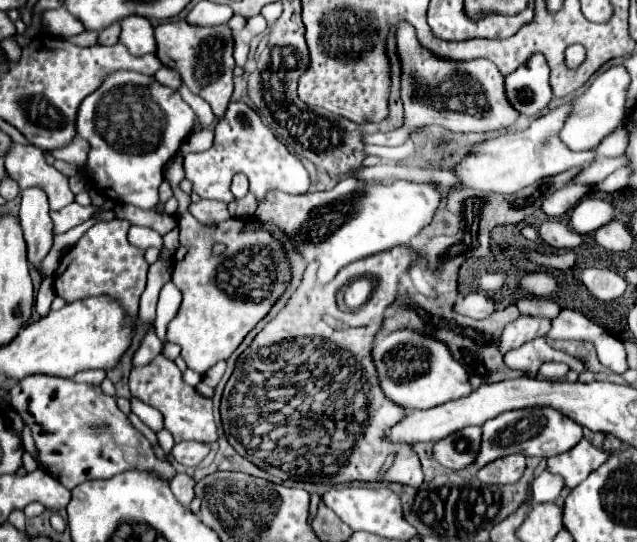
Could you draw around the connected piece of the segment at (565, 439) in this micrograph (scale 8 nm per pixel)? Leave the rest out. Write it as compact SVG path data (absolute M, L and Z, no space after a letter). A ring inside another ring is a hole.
M550 406L508 410L492 420L488 420L482 426L482 448L480 448L480 456L476 458L476 464L472 464L472 470L478 470L496 458L502 458L508 454L518 454L518 452L522 452L524 456L540 456L540 458L556 456L556 454L566 452L568 448L576 446L576 442L580 442L580 436L582 436L582 426ZM518 422L520 422L520 432L518 432Z

